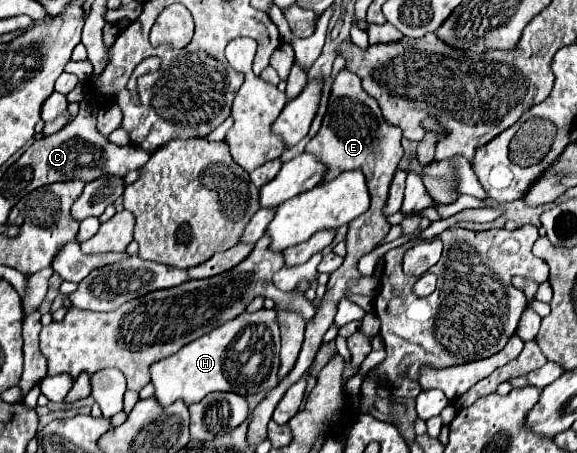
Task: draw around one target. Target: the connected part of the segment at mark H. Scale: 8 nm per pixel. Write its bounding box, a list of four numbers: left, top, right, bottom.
[151,309,279,405]

